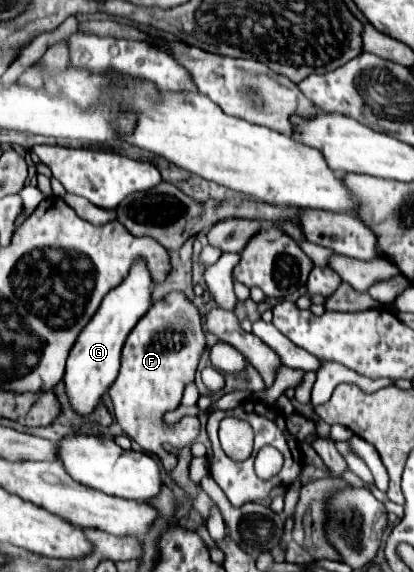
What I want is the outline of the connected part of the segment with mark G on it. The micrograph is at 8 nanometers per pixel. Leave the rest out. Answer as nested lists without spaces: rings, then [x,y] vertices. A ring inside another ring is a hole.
[[[137,258],[133,260],[125,280],[117,288],[107,292],[99,310],[93,314],[93,320],[81,330],[77,342],[69,352],[67,370],[65,370],[67,396],[79,414],[83,416],[91,414],[99,398],[109,390],[109,386],[117,378],[121,348],[125,344],[125,338],[139,322],[139,318],[145,316],[145,312],[151,308],[153,304],[151,294],[153,294],[153,278],[149,276],[149,268],[145,260]]]

